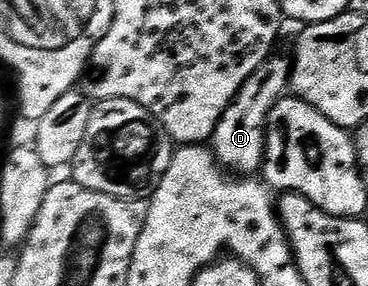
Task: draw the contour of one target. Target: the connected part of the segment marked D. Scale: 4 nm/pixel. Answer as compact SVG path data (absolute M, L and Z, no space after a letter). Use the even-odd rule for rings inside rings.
M290 57L268 58L261 64L261 68L257 68L257 72L253 72L253 76L249 76L249 80L245 80L229 108L225 108L211 137L209 149L219 161L219 165L232 175L255 176L262 171L267 147L267 117L272 107L288 93L292 65Z

